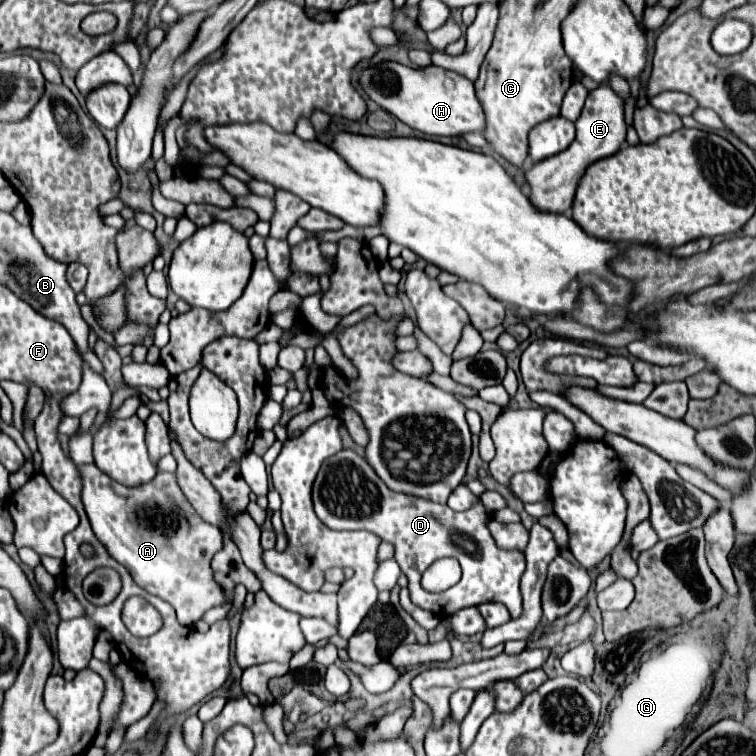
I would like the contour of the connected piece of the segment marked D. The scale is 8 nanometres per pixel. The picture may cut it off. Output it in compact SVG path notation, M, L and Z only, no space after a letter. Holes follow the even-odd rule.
M340 450L334 456L330 456L328 460L324 460L324 464L314 480L314 486L312 486L312 502L314 502L316 516L328 528L332 528L332 530L368 530L368 532L376 534L380 540L390 542L394 546L394 560L400 564L402 572L408 578L410 600L416 606L430 610L436 616L446 616L448 608L450 608L450 616L452 616L454 612L468 608L468 606L478 606L484 602L502 602L510 610L512 618L522 614L520 578L526 568L524 554L520 550L502 550L496 546L496 542L488 530L490 512L482 506L482 502L478 502L476 506L472 506L466 512L454 512L446 504L436 504L430 500L420 500L414 496L406 496L406 494L398 494L394 490L388 490L388 486L376 476L376 472L370 468L370 464L352 450ZM446 556L458 560L458 564L462 568L460 582L440 594L426 592L420 586L420 578L422 578L424 570L434 560L446 558Z

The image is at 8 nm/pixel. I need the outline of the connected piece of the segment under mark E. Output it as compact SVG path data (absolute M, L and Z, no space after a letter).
M600 84L596 90L588 94L584 110L576 120L576 140L556 156L542 160L540 164L532 164L530 170L524 172L526 184L530 188L532 206L540 212L558 212L564 214L574 200L576 186L584 174L584 170L606 156L612 156L620 150L626 138L626 122L624 122L624 100L608 86Z

